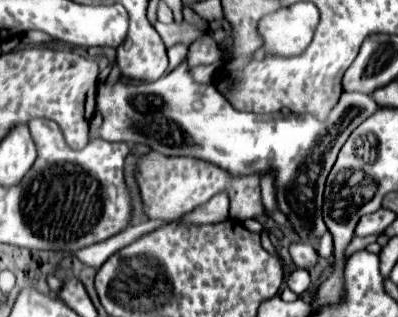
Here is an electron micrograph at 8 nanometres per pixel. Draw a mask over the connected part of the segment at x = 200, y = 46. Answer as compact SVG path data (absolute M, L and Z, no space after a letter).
M211 34L199 36L199 38L189 46L189 54L187 54L189 70L193 70L195 66L219 62L219 60L221 60L221 50L219 50L219 44L213 40Z

